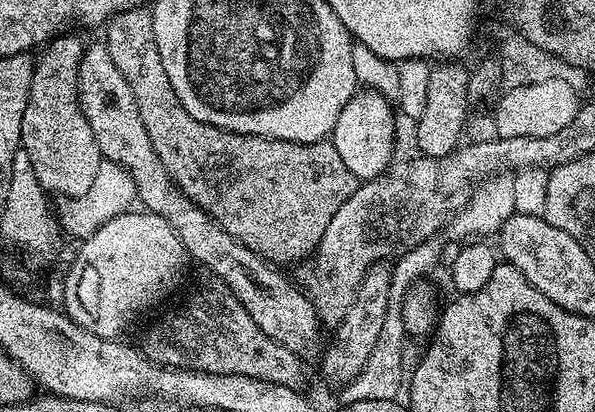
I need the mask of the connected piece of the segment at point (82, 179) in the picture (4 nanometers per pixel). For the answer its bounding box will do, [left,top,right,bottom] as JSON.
[21,34,104,197]

